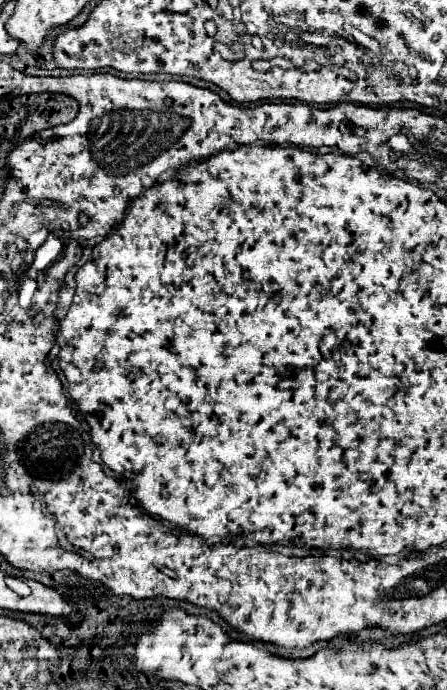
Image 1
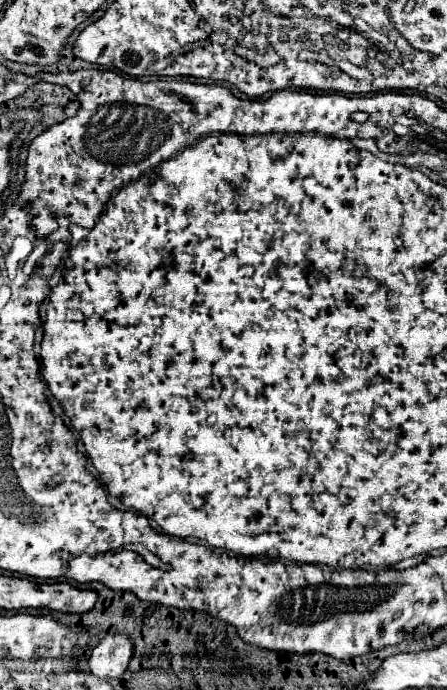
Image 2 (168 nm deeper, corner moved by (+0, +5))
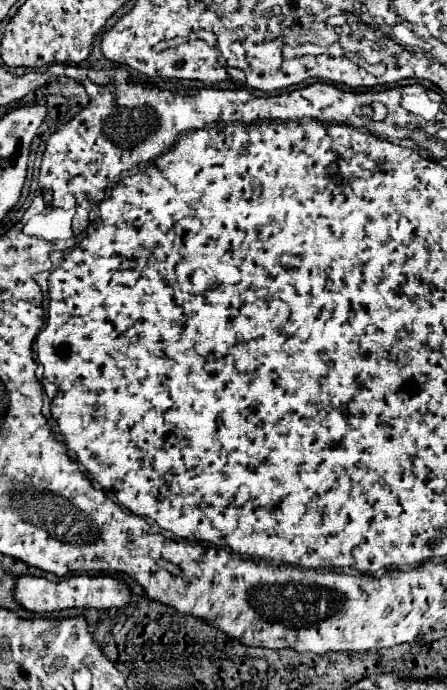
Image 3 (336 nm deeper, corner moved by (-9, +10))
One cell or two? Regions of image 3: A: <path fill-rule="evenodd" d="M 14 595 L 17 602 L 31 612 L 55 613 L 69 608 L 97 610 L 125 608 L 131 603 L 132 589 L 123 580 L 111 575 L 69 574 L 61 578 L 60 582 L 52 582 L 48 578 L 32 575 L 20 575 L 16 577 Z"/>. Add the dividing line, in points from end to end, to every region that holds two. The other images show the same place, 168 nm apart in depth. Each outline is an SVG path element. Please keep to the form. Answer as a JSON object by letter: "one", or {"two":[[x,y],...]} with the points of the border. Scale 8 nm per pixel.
{"A":"one"}

